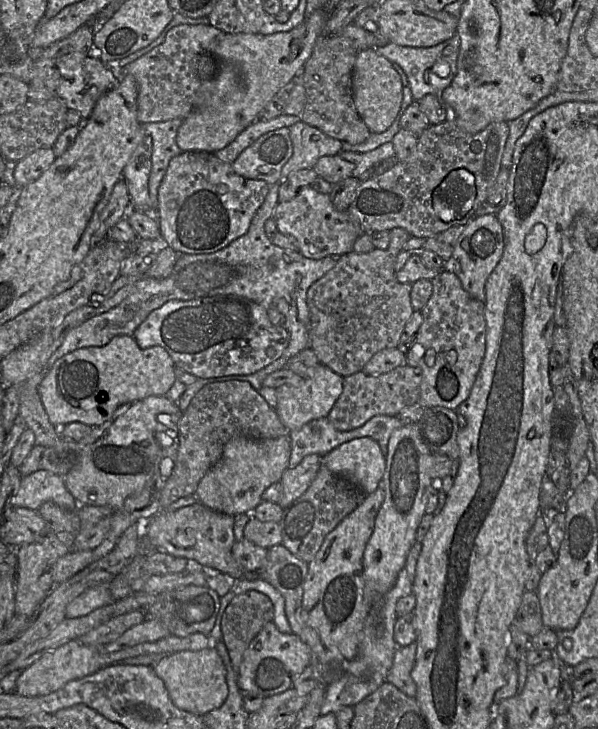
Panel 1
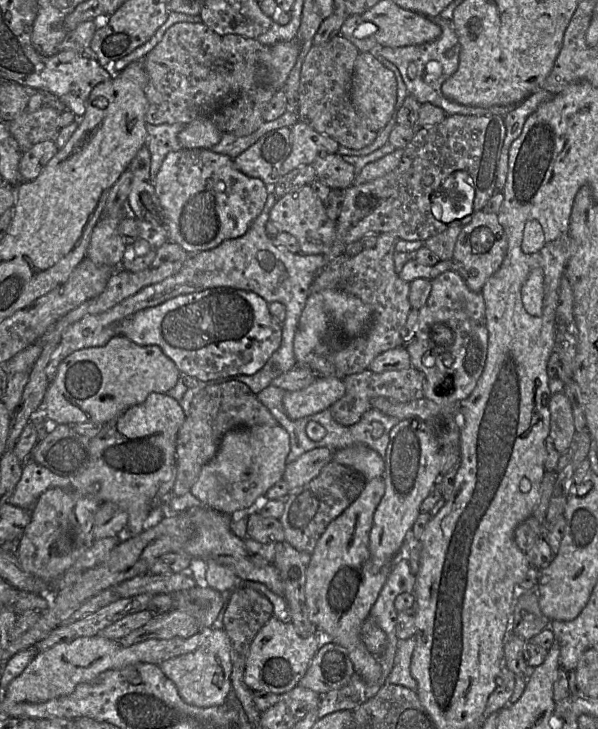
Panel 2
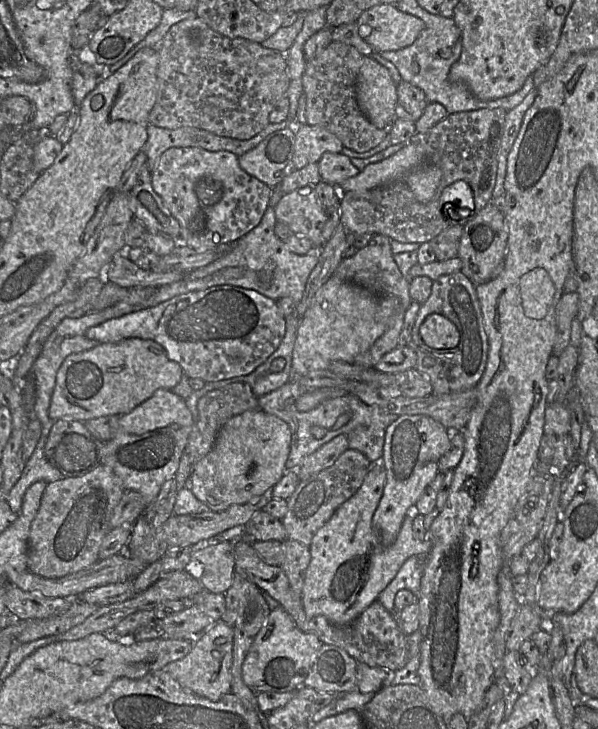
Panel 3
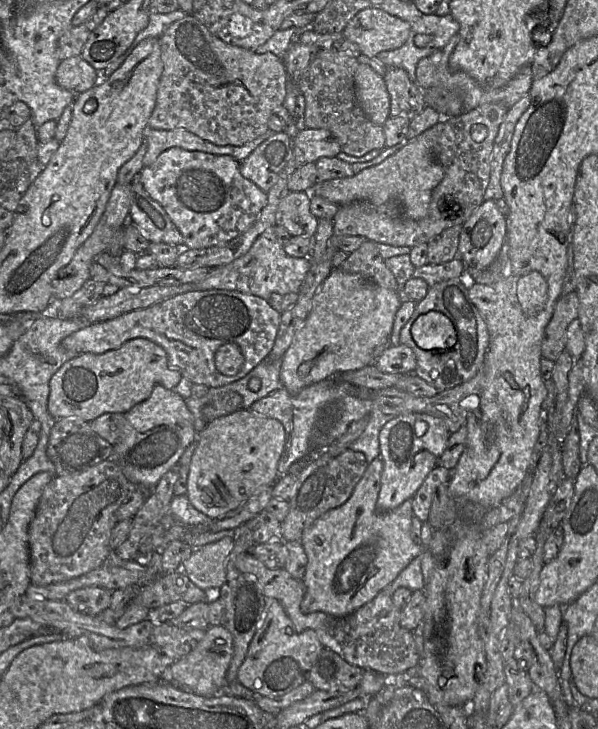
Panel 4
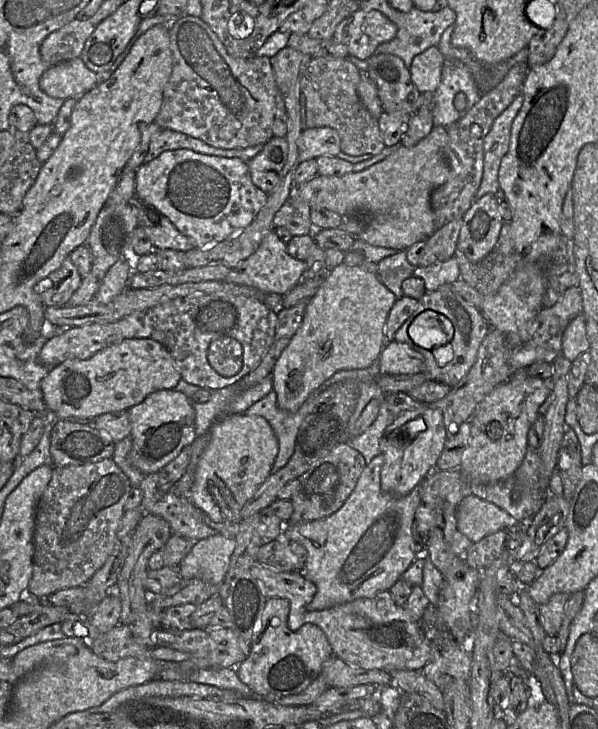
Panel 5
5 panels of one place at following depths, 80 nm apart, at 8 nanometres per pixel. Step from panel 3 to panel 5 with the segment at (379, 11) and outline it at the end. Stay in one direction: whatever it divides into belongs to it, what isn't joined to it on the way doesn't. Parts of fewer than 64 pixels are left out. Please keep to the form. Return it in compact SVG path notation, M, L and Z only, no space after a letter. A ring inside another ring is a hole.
M357 10L336 27L332 39L347 47L351 56L367 60L376 48L392 40L397 26L377 10Z

